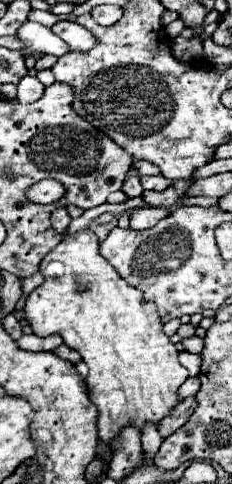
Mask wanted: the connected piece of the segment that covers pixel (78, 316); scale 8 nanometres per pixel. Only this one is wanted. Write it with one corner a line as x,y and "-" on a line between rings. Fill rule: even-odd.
92,230
68,234
52,252
44,256
38,272
44,276
44,282
26,298
26,320
30,322
32,332
38,336
60,334
64,344
76,350
86,362
90,370
90,380
86,380
86,386
88,392
94,394
90,402
98,408
100,440
110,446
112,438
118,436
120,428
124,428
126,424
158,424
160,418
168,416
168,412
178,404
176,390
188,378
188,370
178,362
176,346
162,332
162,322
156,306
152,302
146,302
138,288
130,288
110,266
110,262
100,256
96,234

